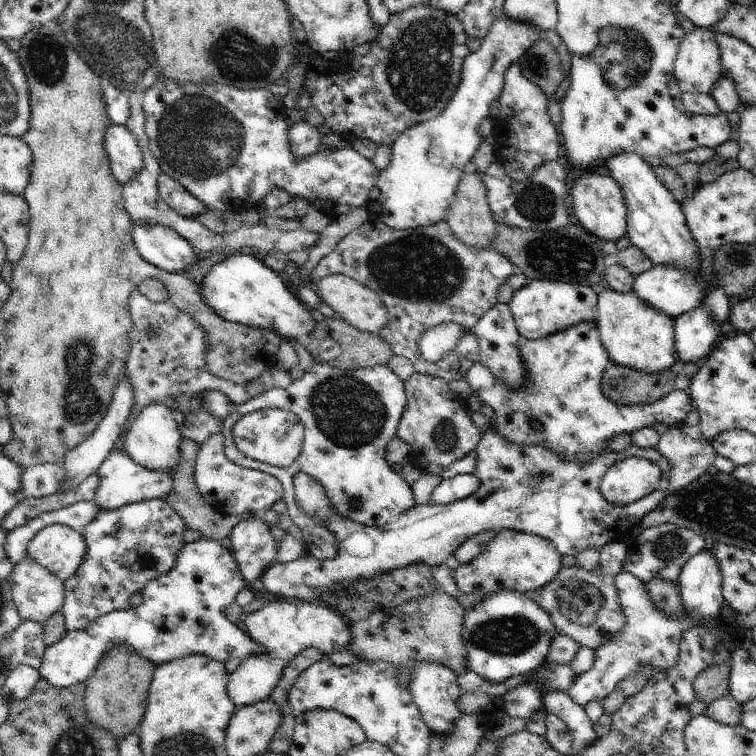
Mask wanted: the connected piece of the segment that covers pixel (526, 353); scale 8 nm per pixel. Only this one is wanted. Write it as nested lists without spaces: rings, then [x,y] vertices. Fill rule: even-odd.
[[[594,319],[574,324],[547,338],[522,338],[520,344],[520,356],[528,372],[526,386],[510,390],[492,376],[488,366],[478,361],[463,376],[473,394],[496,412],[492,428],[512,444],[546,446],[560,458],[584,460],[590,464],[596,454],[608,448],[613,436],[631,435],[656,424],[683,426],[693,408],[692,398],[684,390],[672,390],[665,398],[651,404],[618,405],[608,400],[602,393],[601,382],[604,370],[610,368],[612,362]],[[534,422],[538,422],[540,428],[534,428]]]

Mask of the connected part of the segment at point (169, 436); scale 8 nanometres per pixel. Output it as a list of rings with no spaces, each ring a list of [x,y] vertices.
[[[150,402],[144,406],[140,414],[136,414],[134,422],[130,424],[123,445],[126,454],[143,468],[148,470],[164,470],[164,472],[173,472],[174,468],[180,462],[180,442],[182,442],[180,421],[176,419],[174,411],[164,402]]]

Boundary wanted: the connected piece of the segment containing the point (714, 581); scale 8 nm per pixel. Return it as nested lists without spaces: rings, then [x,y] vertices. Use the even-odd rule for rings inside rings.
[[[709,547],[692,556],[676,581],[685,614],[700,622],[716,618],[725,604],[723,580],[718,560],[712,556]]]

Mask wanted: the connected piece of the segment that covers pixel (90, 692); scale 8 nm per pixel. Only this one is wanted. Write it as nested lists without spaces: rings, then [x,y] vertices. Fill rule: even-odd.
[[[110,648],[84,688],[86,716],[100,728],[108,730],[115,739],[121,740],[139,727],[146,713],[148,690],[157,666],[146,658],[122,648]]]

